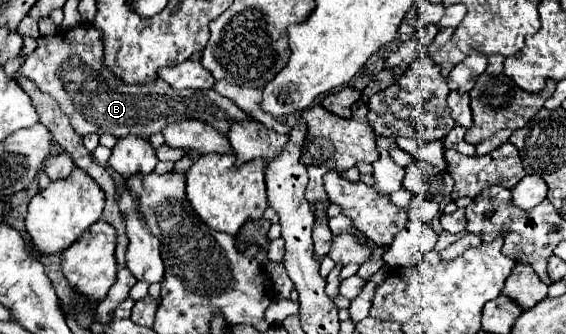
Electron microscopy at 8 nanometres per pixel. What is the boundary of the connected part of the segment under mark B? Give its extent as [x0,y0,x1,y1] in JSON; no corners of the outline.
[19,23,253,139]

